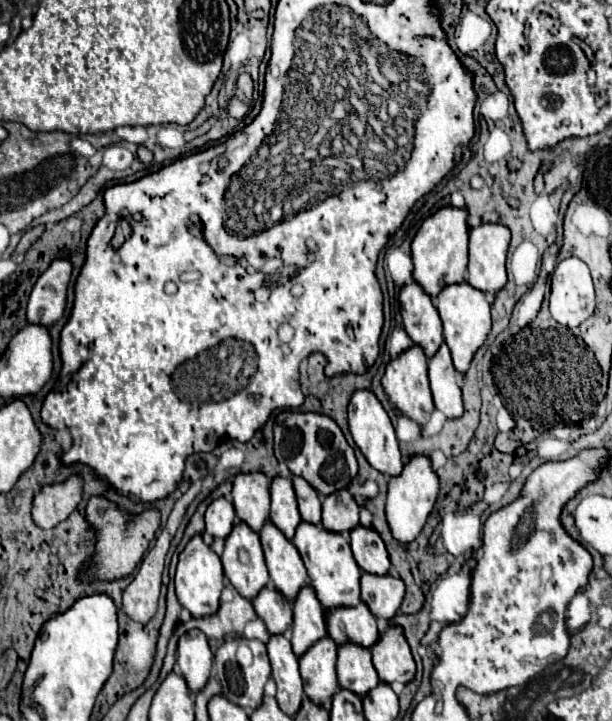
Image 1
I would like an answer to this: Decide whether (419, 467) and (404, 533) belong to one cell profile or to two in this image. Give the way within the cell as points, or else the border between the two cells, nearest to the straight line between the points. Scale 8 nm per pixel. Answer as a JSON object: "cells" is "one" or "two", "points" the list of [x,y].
{"cells":"one","points":[[413,500]]}

